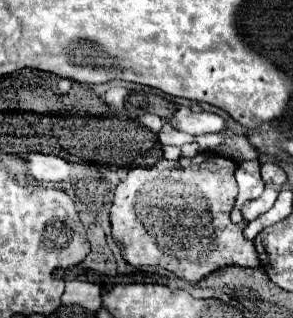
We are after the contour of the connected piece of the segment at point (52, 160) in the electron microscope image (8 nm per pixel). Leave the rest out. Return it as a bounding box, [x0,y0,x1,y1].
[23,153,71,181]

